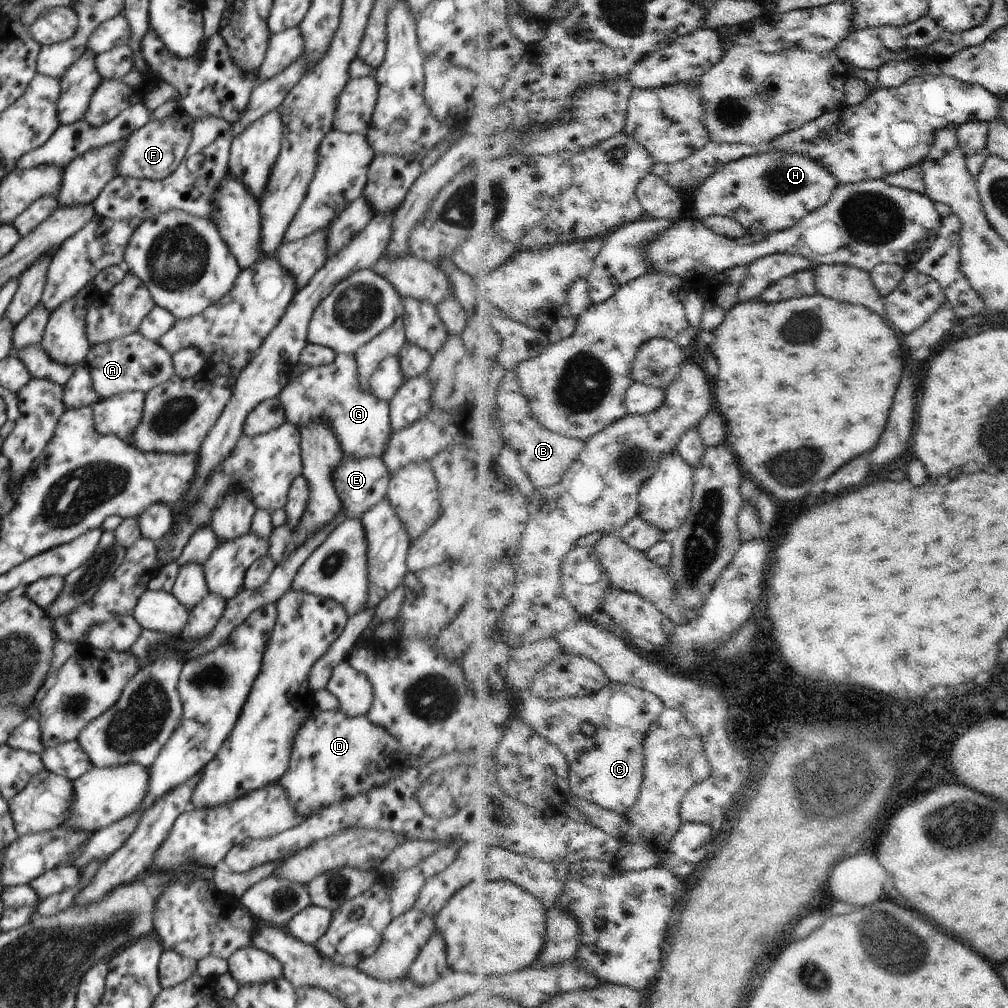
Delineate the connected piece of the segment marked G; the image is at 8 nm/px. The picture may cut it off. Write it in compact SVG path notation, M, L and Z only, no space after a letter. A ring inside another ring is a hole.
M337 354L328 366L310 367L298 378L287 382L277 395L285 412L285 421L298 430L310 422L324 422L336 434L340 448L346 456L354 458L382 458L391 437L389 403L382 401L372 392L360 388L356 372L355 354Z

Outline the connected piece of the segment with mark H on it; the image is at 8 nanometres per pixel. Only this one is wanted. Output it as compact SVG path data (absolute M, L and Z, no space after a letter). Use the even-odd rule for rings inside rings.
M782 150L764 152L731 162L712 176L695 195L692 217L703 220L710 216L724 215L744 224L750 230L748 236L768 236L798 226L806 216L826 206L836 194L839 185L839 180L836 180L836 176L824 164L812 160L806 154L782 152Z

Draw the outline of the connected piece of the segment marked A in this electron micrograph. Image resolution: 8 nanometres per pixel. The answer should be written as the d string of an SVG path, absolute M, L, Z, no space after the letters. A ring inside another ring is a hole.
M139 330L124 338L91 347L84 362L90 372L94 392L98 394L98 401L128 391L147 393L151 388L169 381L175 374L173 353L159 342L144 338Z

